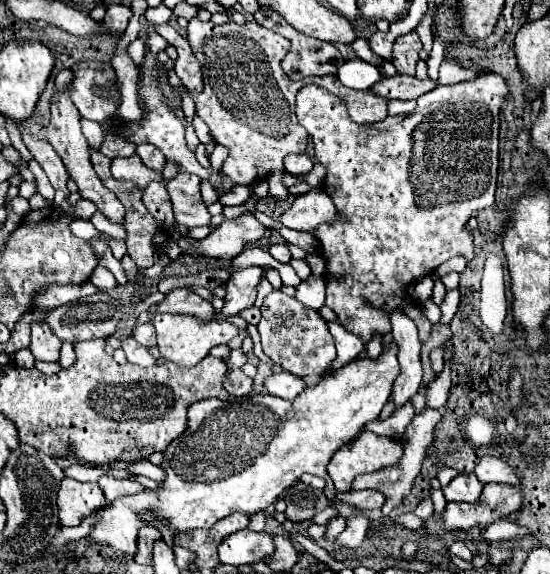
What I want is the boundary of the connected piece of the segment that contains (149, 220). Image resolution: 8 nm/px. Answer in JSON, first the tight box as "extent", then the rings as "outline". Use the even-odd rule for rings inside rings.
{"extent":[91,151,159,269],"outline":[[[91,151],[91,163],[93,163],[93,167],[95,167],[99,179],[103,181],[103,185],[105,185],[109,191],[113,191],[113,193],[117,195],[117,199],[119,199],[119,201],[123,203],[123,207],[125,207],[127,253],[129,253],[131,259],[137,263],[137,267],[141,267],[141,269],[151,267],[151,265],[153,265],[153,251],[155,251],[151,239],[153,239],[153,233],[159,231],[159,225],[157,225],[157,221],[149,215],[149,211],[145,209],[145,205],[143,205],[143,201],[141,201],[141,193],[143,193],[143,191],[139,191],[133,183],[121,183],[121,181],[117,181],[117,179],[111,179],[111,173],[109,173],[111,159],[105,157],[103,153],[99,153],[99,151]],[[101,159],[105,159],[105,161],[101,161]]]}

